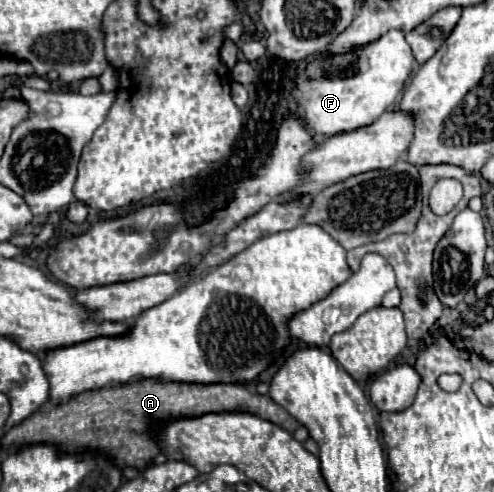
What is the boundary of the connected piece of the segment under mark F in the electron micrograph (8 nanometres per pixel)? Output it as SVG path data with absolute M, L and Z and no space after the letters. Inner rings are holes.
M390 30L380 40L372 42L368 46L362 46L354 52L348 52L348 54L340 54L340 56L332 56L332 58L318 56L294 80L296 88L302 88L302 96L296 100L298 108L304 114L304 118L308 120L308 126L312 130L316 130L316 134L334 136L334 134L342 134L342 132L350 132L350 130L368 126L386 108L390 108L392 104L398 102L398 96L402 94L406 80L412 76L412 62L414 62L412 50L400 30Z

